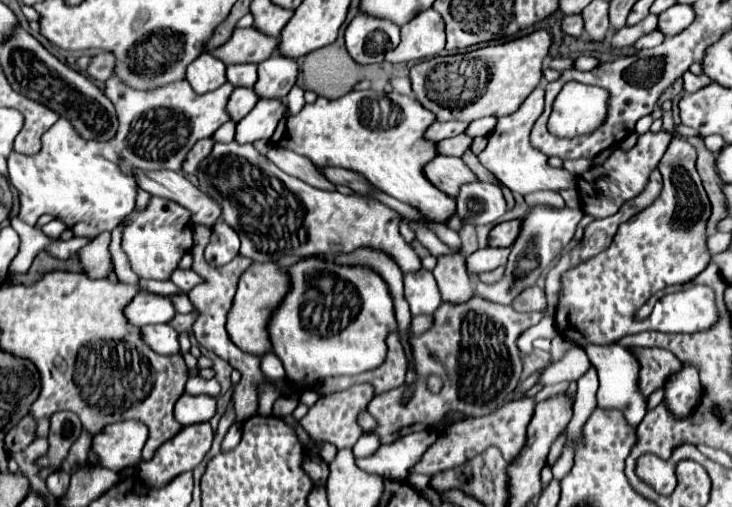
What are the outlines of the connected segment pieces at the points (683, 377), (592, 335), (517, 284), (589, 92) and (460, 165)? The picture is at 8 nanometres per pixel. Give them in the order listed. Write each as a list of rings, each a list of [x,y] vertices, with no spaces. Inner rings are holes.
[[[683,363],[681,371],[673,373],[665,383],[665,401],[669,411],[685,417],[689,415],[701,399],[701,383],[699,383],[699,369],[691,363]]]
[[[675,137],[675,139],[671,141],[667,153],[663,155],[661,163],[659,163],[659,171],[661,171],[661,175],[663,175],[663,191],[661,191],[659,199],[655,199],[655,203],[651,203],[649,207],[645,207],[643,211],[639,211],[637,215],[633,215],[631,221],[621,223],[621,227],[617,229],[615,239],[613,239],[613,243],[611,243],[611,247],[609,247],[607,251],[603,251],[603,253],[599,253],[597,257],[593,257],[593,259],[589,259],[589,261],[583,261],[581,265],[577,265],[577,267],[573,267],[573,269],[569,269],[569,271],[563,273],[563,277],[561,277],[561,293],[559,293],[559,307],[557,307],[557,315],[555,315],[555,327],[557,327],[557,331],[563,335],[565,341],[569,341],[569,343],[573,343],[573,345],[579,345],[579,347],[587,347],[589,343],[593,343],[593,345],[611,345],[611,343],[617,343],[623,335],[635,335],[635,333],[647,331],[647,327],[651,327],[651,323],[639,323],[637,319],[633,319],[633,315],[637,313],[637,309],[639,309],[651,295],[655,295],[657,291],[661,291],[661,289],[665,289],[665,287],[669,287],[669,285],[683,285],[683,283],[689,283],[691,279],[695,279],[695,277],[709,265],[711,253],[709,253],[709,249],[707,249],[705,223],[707,223],[707,219],[709,219],[709,215],[711,215],[711,203],[709,203],[707,193],[705,193],[705,189],[703,189],[703,185],[701,185],[699,173],[697,173],[697,169],[695,169],[695,161],[697,161],[697,151],[695,151],[695,147],[689,145],[685,139]]]
[[[547,207],[529,209],[529,213],[523,217],[521,233],[511,247],[511,255],[509,255],[503,279],[493,283],[493,285],[485,285],[485,283],[479,283],[477,275],[473,273],[471,279],[475,281],[475,293],[483,295],[483,299],[491,299],[493,303],[499,303],[499,305],[511,305],[513,299],[523,289],[533,287],[537,277],[547,269],[547,265],[557,255],[561,255],[563,247],[573,239],[575,227],[577,227],[581,217],[583,217],[581,209],[567,209],[567,207],[563,207],[563,209],[547,209]]]
[[[567,83],[555,99],[549,131],[561,137],[577,137],[595,131],[607,115],[607,91],[583,83]]]
[[[439,155],[431,163],[427,163],[425,175],[437,189],[443,189],[453,199],[459,195],[461,185],[477,181],[475,173],[463,163],[463,159],[447,155]]]

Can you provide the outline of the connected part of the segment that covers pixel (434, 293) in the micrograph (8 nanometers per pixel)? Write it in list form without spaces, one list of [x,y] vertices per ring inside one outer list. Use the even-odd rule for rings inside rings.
[[[421,269],[417,273],[407,273],[403,277],[405,299],[411,307],[411,315],[433,313],[441,305],[441,295],[431,271]]]

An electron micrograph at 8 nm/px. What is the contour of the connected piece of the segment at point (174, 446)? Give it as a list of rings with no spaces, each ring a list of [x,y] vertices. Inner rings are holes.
[[[199,423],[199,425],[183,427],[175,437],[171,437],[167,443],[163,443],[157,449],[157,453],[155,453],[155,457],[151,461],[139,463],[135,473],[149,487],[165,487],[167,481],[171,481],[175,475],[185,473],[185,471],[193,471],[205,459],[205,455],[209,453],[211,443],[213,443],[213,431],[211,431],[209,423]]]

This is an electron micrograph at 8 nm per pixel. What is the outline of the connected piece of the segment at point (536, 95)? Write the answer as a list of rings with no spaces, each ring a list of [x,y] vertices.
[[[537,87],[525,103],[511,115],[499,119],[499,129],[495,129],[488,137],[487,149],[477,155],[481,165],[491,171],[505,187],[509,187],[513,193],[527,195],[533,191],[561,191],[561,189],[575,189],[575,177],[561,169],[553,169],[547,163],[547,155],[543,155],[539,149],[535,149],[529,141],[529,133],[537,117],[543,113],[543,87]]]

